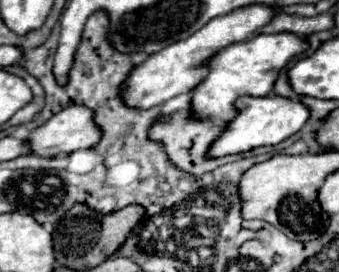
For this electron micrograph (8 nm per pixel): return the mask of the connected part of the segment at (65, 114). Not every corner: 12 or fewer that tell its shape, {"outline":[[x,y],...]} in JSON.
{"outline":[[70,105],[28,137],[38,157],[98,145],[102,129]]}

